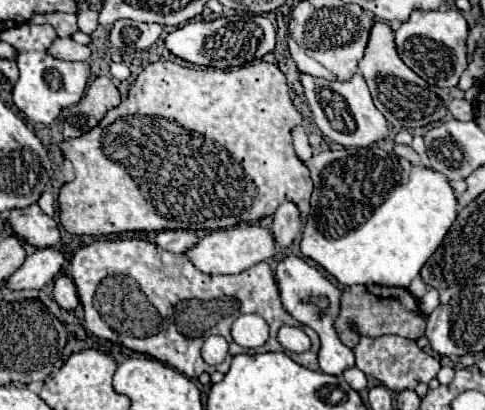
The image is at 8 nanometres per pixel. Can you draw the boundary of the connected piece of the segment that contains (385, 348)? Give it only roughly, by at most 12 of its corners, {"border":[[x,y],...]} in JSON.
{"border":[[400,335],[360,337],[356,367],[390,391],[430,383],[440,361]]}

